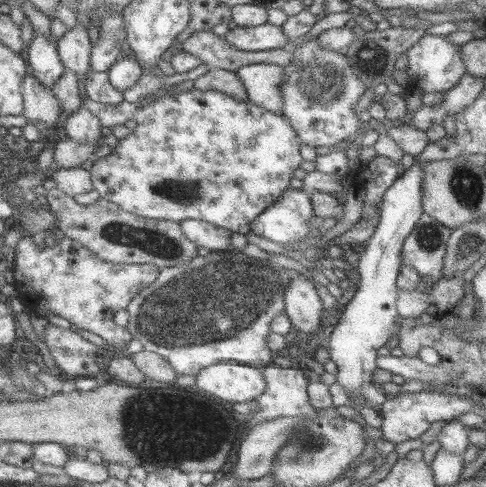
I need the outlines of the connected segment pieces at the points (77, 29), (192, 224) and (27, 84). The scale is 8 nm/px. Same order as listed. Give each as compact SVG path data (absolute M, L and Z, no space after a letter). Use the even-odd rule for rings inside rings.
M77 24L66 32L62 39L58 39L58 51L62 61L68 70L76 72L83 76L92 70L92 50L94 49L93 42L89 40L89 32L87 29Z
M187 219L181 221L184 233L187 238L190 238L198 244L208 248L210 251L229 251L234 250L231 246L231 238L229 234L231 230L219 228L210 222L203 220Z
M32 74L25 77L23 93L26 105L23 116L28 122L46 122L56 126L57 120L63 116L63 110L54 89L45 86Z

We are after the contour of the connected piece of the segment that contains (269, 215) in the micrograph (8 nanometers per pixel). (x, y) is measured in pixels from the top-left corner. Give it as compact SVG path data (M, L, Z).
M303 188L287 189L274 205L250 224L252 231L283 245L313 236L315 232L310 230L310 220L316 214L310 195Z

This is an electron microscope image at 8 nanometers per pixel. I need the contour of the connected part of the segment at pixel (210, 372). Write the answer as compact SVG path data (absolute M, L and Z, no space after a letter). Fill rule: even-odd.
M222 361L201 370L195 388L229 404L255 401L267 392L264 371L235 361Z

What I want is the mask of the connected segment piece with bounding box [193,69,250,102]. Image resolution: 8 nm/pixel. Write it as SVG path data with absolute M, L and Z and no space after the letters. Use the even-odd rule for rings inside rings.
M210 69L194 80L197 90L215 90L237 98L239 102L250 100L249 93L242 78L231 70Z

